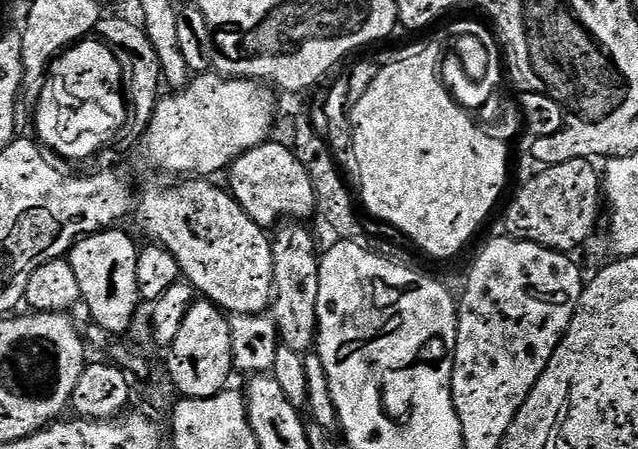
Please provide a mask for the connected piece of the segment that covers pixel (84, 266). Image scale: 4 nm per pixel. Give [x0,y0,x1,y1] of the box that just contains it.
[69,229,141,336]

